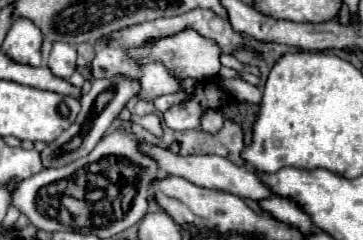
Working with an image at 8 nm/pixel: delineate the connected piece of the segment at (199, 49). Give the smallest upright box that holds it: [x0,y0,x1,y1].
[128,28,220,80]

